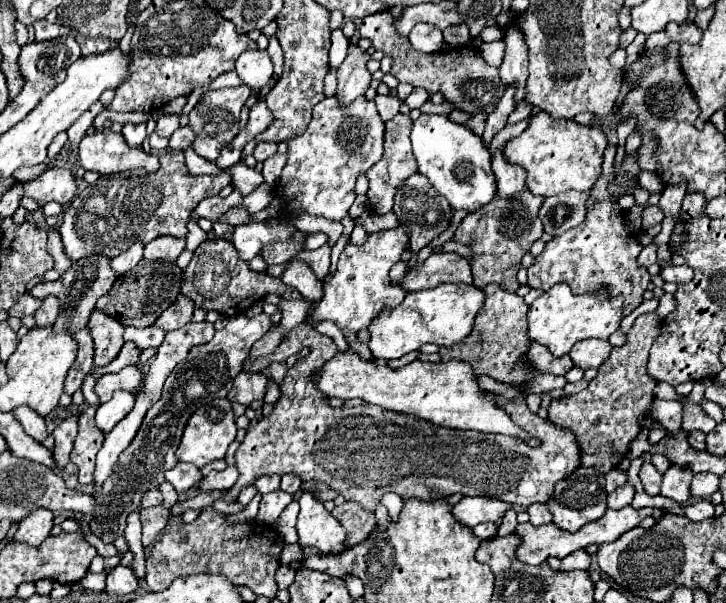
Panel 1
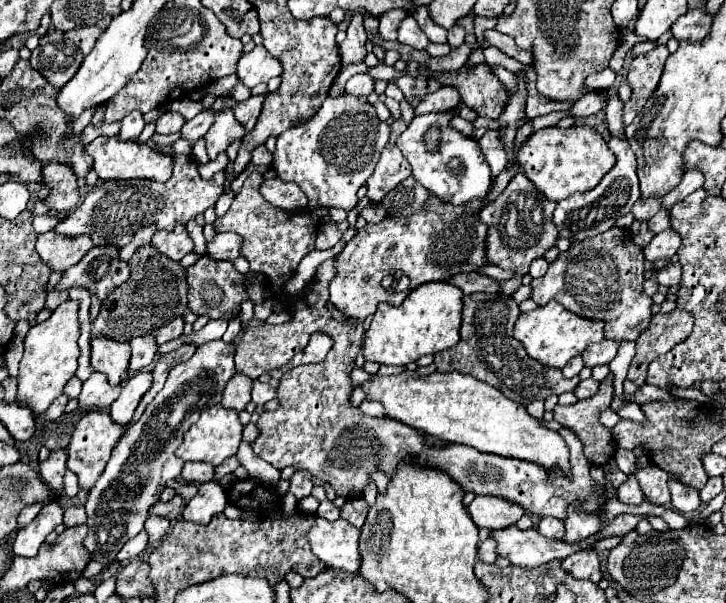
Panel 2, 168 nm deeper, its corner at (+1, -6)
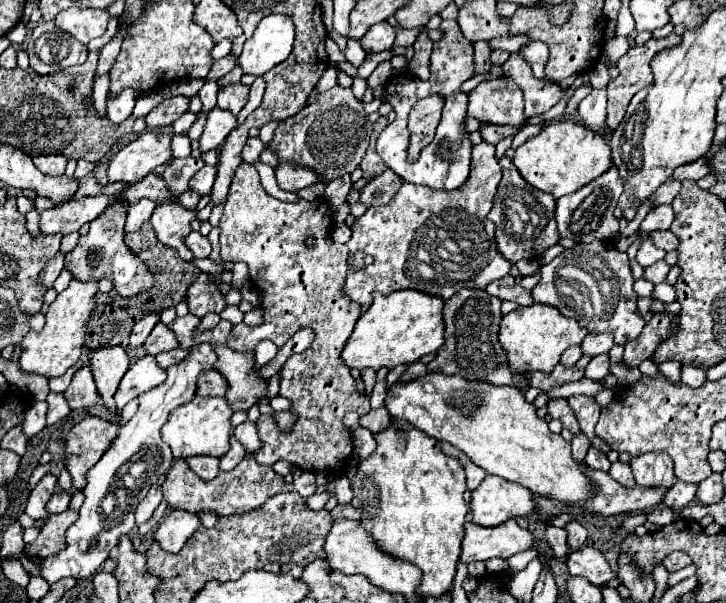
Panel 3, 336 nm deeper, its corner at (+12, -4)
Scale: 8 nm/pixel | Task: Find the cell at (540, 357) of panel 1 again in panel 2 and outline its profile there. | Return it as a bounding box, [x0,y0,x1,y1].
[563,355,585,379]

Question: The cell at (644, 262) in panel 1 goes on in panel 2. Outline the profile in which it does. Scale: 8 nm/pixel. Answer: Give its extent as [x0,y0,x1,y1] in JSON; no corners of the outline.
[643,229,681,261]

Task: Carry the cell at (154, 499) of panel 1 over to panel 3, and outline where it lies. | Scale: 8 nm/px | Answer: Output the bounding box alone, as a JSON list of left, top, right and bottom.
[162,453,292,515]

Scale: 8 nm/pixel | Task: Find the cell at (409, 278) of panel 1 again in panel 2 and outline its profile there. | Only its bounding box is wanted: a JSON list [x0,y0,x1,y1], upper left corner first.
[451,273,499,295]

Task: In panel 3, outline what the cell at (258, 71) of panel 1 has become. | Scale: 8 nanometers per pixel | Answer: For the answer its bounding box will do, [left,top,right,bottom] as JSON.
[238,15,294,75]

